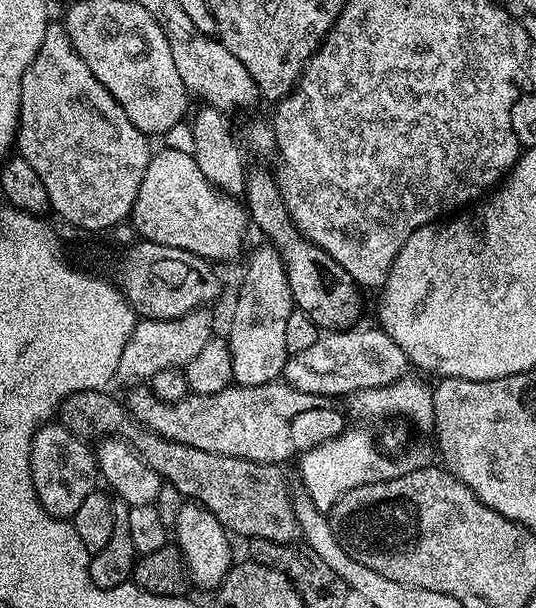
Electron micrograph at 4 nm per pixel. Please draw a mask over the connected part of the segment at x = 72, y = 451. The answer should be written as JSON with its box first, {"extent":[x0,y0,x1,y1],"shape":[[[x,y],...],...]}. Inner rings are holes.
{"extent":[31,423,100,519],"shape":[[[48,423],[39,426],[31,444],[31,478],[33,479],[33,487],[37,491],[37,499],[41,503],[41,507],[45,507],[48,515],[71,519],[74,518],[77,507],[81,507],[85,495],[96,492],[95,481],[100,480],[99,462],[95,459],[92,446],[82,437],[73,435],[63,425]]]}

